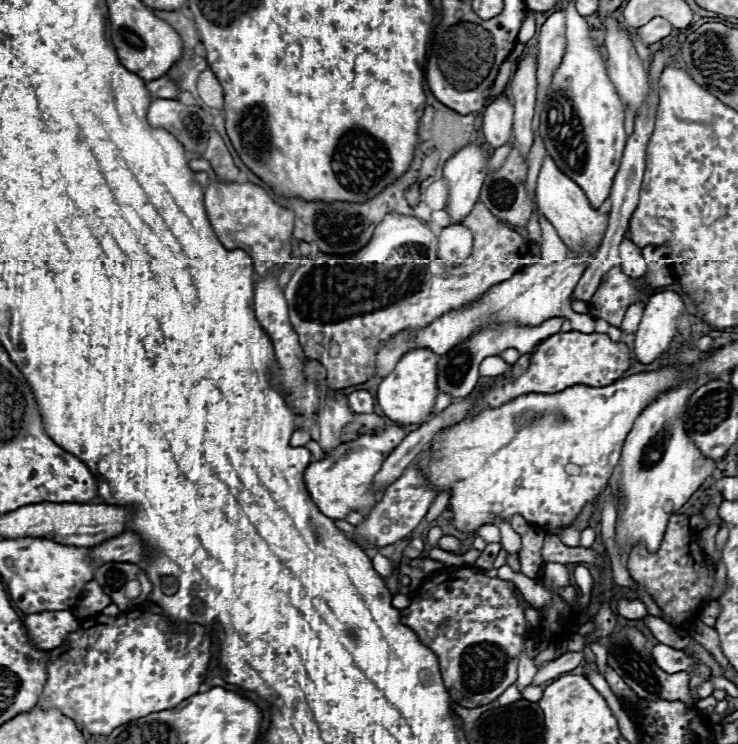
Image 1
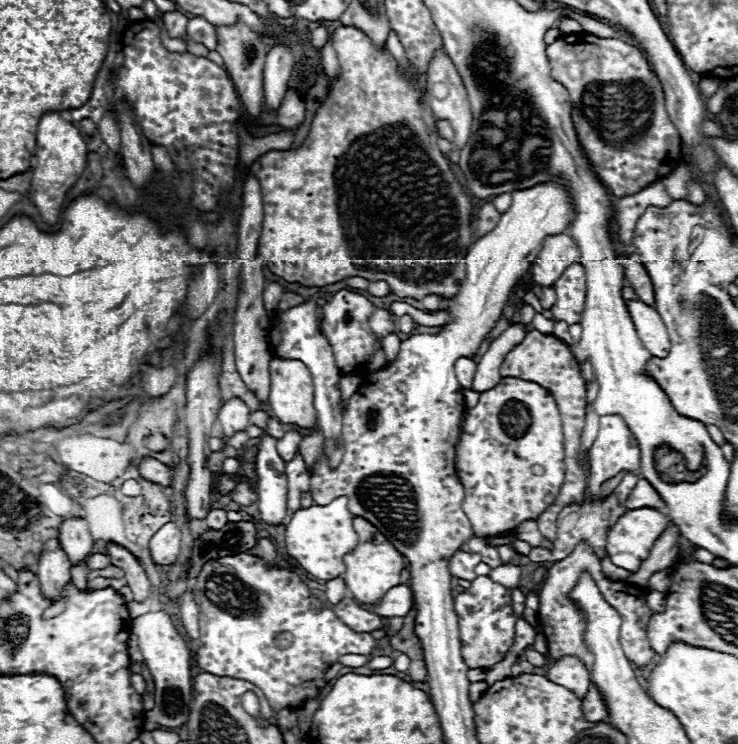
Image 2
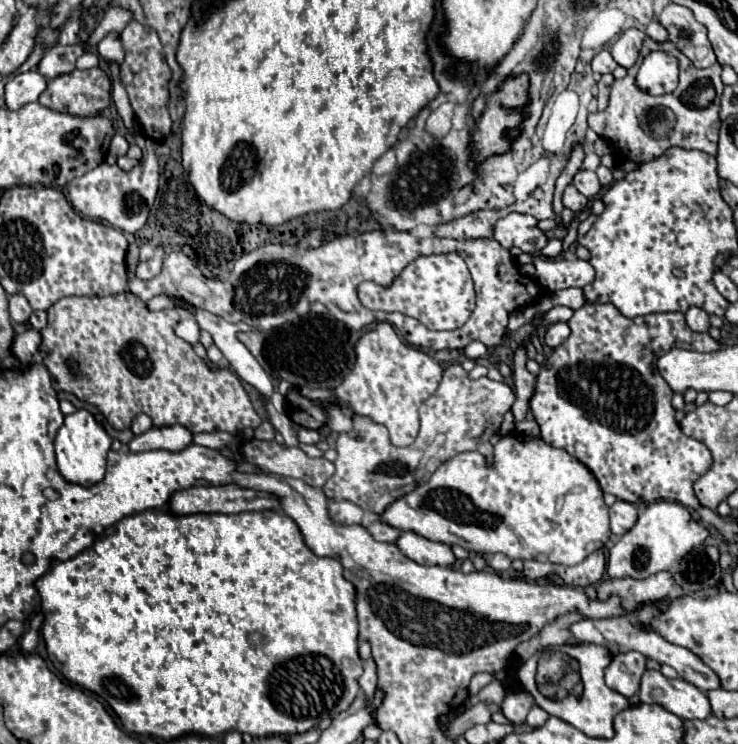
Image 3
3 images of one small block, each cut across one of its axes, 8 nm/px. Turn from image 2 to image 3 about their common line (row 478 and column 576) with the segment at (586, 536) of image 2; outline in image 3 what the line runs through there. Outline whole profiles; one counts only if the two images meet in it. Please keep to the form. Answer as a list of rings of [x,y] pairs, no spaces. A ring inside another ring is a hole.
[[[618,616],[618,618],[604,618],[604,620],[580,620],[576,624],[570,626],[570,632],[574,634],[574,638],[578,638],[580,642],[590,642],[590,644],[600,644],[606,646],[612,654],[620,654],[620,652],[630,652],[636,650],[660,664],[668,664],[672,666],[678,676],[690,684],[694,684],[696,688],[700,688],[702,692],[720,688],[720,680],[716,680],[716,674],[706,666],[700,664],[700,660],[696,660],[696,656],[692,656],[692,652],[688,652],[686,648],[680,648],[676,644],[668,644],[660,634],[656,632],[646,632],[642,626],[634,626],[626,616]]]

